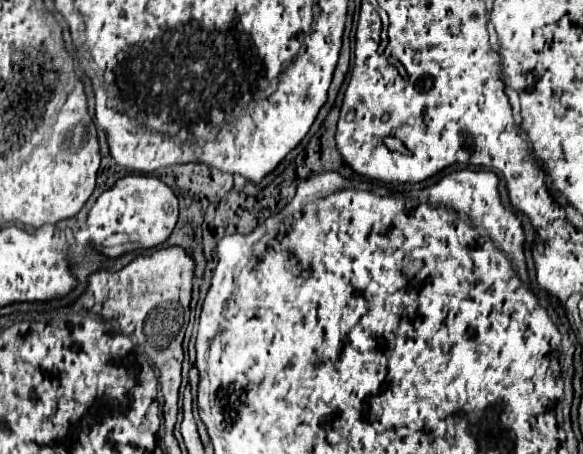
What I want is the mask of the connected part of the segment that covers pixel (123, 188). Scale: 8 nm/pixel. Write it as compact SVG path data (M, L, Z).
M130 174L118 180L110 190L102 192L88 214L90 242L106 254L116 258L138 248L152 248L168 240L178 220L178 198L170 186L156 176Z

